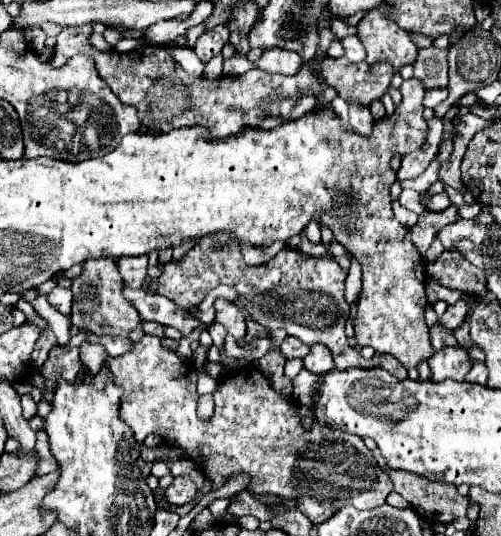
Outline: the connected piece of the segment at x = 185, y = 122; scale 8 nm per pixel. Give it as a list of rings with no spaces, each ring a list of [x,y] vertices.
[[[82,24],[76,28],[62,28],[58,34],[54,54],[50,64],[60,68],[74,54],[86,54],[94,60],[100,78],[110,86],[110,90],[120,98],[120,102],[134,106],[138,110],[138,118],[144,126],[156,126],[160,132],[184,128],[184,126],[202,126],[214,138],[224,138],[240,132],[244,126],[256,126],[266,116],[280,114],[288,120],[288,114],[296,106],[296,90],[310,86],[312,94],[322,92],[320,80],[316,80],[316,72],[310,74],[310,66],[318,68],[318,60],[302,64],[296,76],[268,74],[262,70],[250,70],[242,76],[222,76],[220,80],[208,80],[204,76],[190,76],[182,70],[182,66],[170,56],[166,48],[160,48],[158,56],[142,56],[142,54],[116,54],[116,52],[100,52],[90,46],[88,36],[92,34],[92,26]]]

